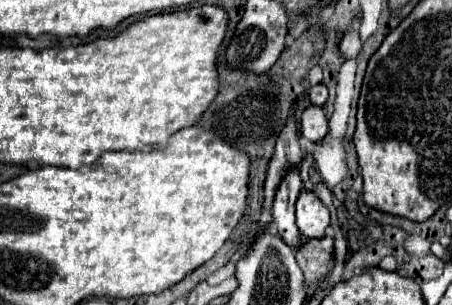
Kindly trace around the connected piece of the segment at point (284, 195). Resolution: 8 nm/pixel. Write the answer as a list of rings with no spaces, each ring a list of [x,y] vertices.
[[[291,170],[291,174],[283,178],[283,182],[279,184],[279,190],[273,202],[275,230],[283,238],[283,242],[289,244],[291,248],[301,246],[301,234],[295,224],[295,202],[301,188],[303,188],[303,182],[299,178],[299,170]]]

